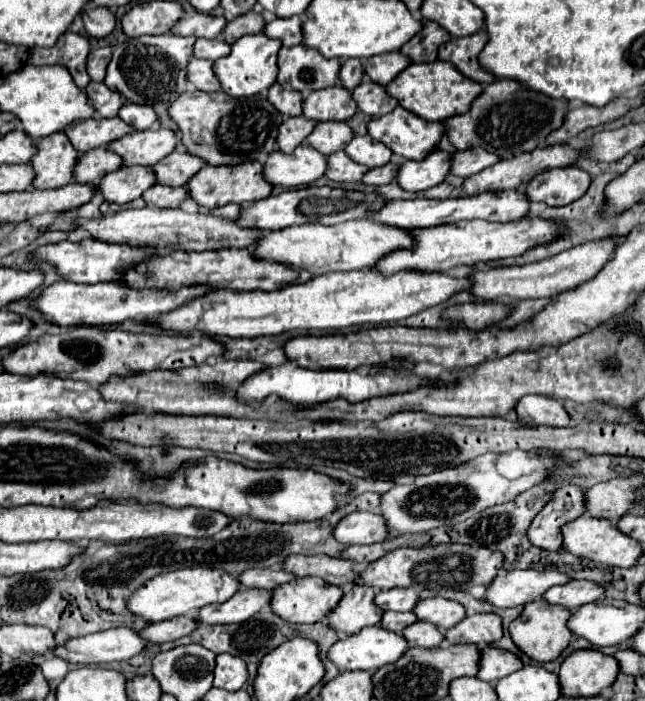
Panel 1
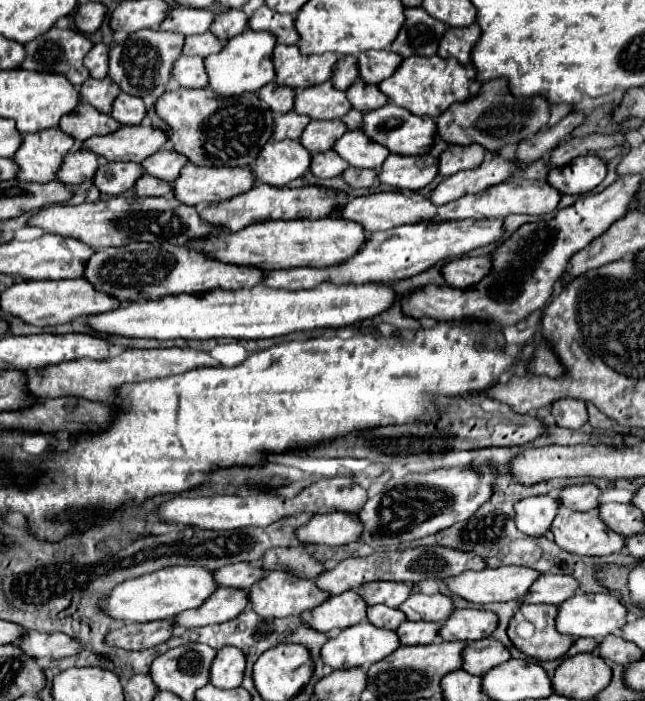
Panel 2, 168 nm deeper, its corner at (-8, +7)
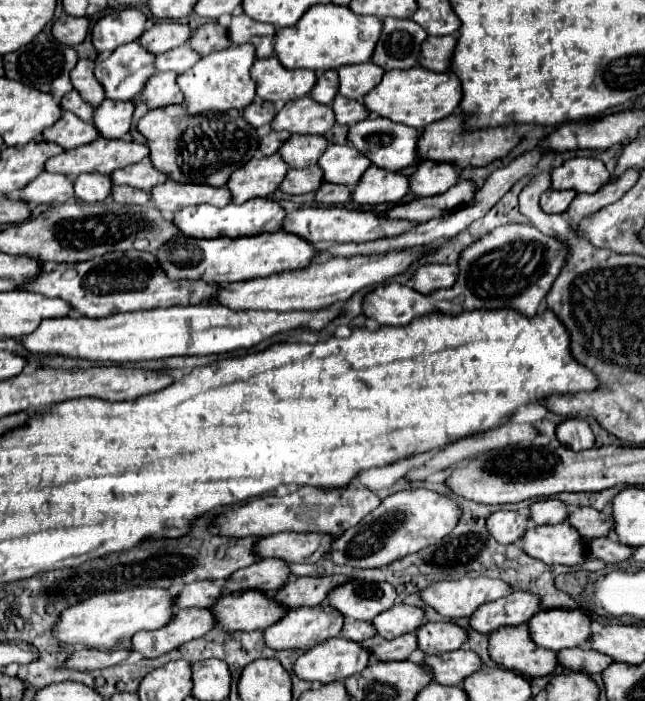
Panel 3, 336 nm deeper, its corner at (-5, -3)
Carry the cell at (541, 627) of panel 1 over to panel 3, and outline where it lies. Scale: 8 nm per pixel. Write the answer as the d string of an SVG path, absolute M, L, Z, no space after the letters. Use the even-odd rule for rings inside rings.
M525 623L519 627L501 627L501 629L493 631L489 635L489 655L495 663L499 663L511 671L519 671L525 677L549 675L557 667L557 653L535 647L535 643L531 643L531 635L527 635Z

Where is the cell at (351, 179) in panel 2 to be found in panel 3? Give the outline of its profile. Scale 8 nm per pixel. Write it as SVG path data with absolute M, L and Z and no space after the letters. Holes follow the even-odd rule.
M323 183L315 195L319 203L335 203L335 205L347 203L349 197L351 197L351 189L345 185L335 185L335 183Z

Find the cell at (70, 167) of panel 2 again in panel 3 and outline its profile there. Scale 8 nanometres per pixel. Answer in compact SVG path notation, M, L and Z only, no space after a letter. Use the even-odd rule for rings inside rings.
M41 173L33 179L25 189L21 189L21 197L29 203L65 203L67 199L75 199L73 179L61 173Z

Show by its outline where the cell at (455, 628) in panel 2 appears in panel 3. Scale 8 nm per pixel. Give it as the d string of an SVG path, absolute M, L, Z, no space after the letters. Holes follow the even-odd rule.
M445 621L445 623L425 623L417 629L419 649L427 655L443 655L447 651L455 651L469 641L469 633L465 627Z

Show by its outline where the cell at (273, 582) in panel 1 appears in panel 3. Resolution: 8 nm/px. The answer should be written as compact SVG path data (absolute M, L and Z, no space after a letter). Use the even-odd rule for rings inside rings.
M211 579L205 581L195 581L189 583L181 589L181 593L177 595L177 607L185 609L185 607L211 607L211 603L215 603L215 599L221 599L225 595L223 587Z

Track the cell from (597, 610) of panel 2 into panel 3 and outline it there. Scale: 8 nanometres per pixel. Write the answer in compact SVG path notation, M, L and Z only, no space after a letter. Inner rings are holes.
M545 609L529 621L529 631L539 647L557 653L589 641L591 623L583 609Z

